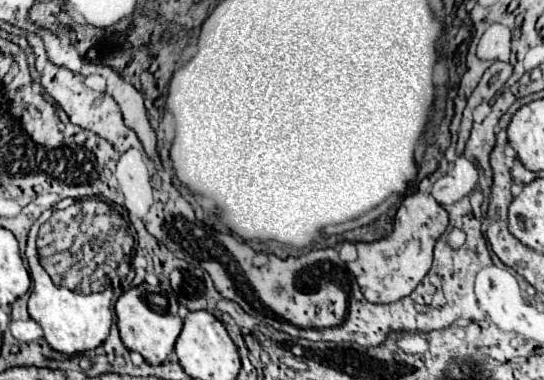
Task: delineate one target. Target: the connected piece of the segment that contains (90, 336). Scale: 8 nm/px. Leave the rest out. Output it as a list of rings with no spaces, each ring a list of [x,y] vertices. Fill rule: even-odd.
[[[52,209],[44,211],[40,219],[32,225],[30,235],[28,235],[28,247],[26,247],[26,261],[30,267],[30,277],[32,277],[32,293],[28,299],[28,313],[30,317],[44,329],[44,339],[48,345],[60,353],[84,353],[90,349],[96,349],[98,345],[104,343],[104,339],[110,333],[112,325],[112,289],[100,291],[100,293],[74,293],[66,287],[56,287],[48,273],[42,269],[38,251],[36,251],[36,235],[42,223],[48,221],[52,215]]]

